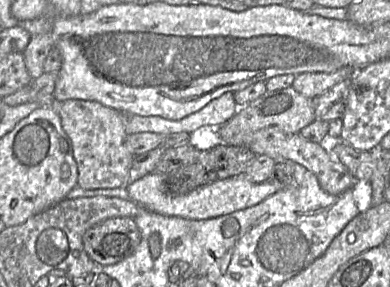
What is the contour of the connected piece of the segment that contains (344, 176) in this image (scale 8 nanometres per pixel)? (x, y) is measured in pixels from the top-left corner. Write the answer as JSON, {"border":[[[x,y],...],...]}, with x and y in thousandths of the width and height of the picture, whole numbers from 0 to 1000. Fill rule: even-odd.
{"border":[[[703,446],[659,456],[644,477],[636,516],[654,540],[682,540],[713,561],[751,561],[779,578],[815,624],[821,652],[838,672],[869,679],[913,641],[913,624],[892,585],[856,547],[849,526],[831,519],[818,498],[777,481],[767,463],[728,463]]]}

